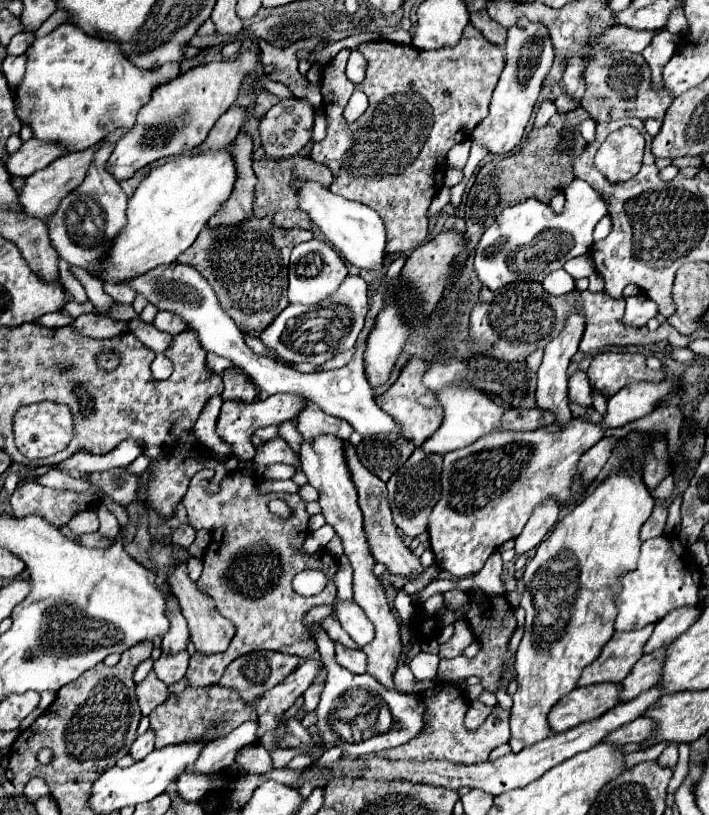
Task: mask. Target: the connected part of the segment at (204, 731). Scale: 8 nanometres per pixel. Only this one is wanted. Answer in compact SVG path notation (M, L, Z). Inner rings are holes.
M214 683L206 687L186 687L182 693L168 695L168 699L150 713L150 727L156 731L156 749L162 749L198 737L212 741L248 719L258 719L252 703L242 699L238 691Z

